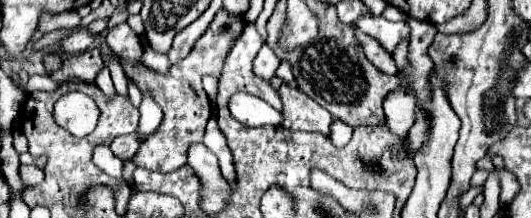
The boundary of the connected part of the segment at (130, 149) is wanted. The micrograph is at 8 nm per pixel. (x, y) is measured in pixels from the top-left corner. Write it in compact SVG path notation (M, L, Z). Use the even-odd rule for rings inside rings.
M132 133L132 135L120 135L120 137L116 137L112 141L110 149L120 159L132 159L136 155L140 143L142 143L142 139L136 133Z

